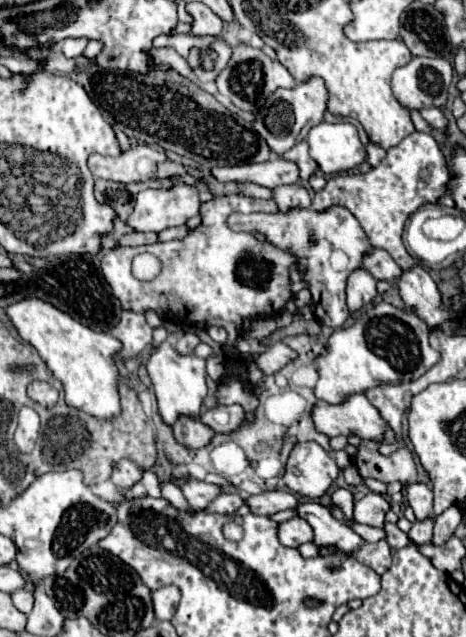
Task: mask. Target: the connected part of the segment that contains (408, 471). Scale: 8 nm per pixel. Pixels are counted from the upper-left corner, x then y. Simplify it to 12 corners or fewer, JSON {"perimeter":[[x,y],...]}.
{"perimeter":[[393,428],[381,442],[361,440],[353,466],[361,478],[385,484],[417,480],[409,448],[399,446],[389,456],[383,444],[395,444]]}

